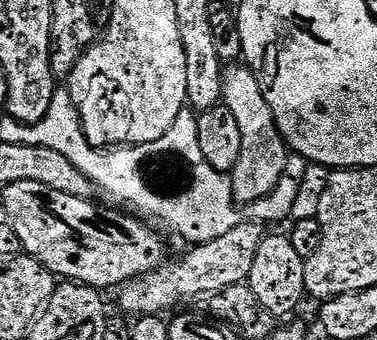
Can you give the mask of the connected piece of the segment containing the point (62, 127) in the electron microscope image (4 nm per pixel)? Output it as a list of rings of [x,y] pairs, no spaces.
[[[56,101],[53,107],[53,119],[32,123],[24,134],[19,134],[17,140],[26,146],[44,146],[50,150],[61,152],[69,159],[77,169],[92,182],[100,184],[107,190],[111,198],[132,206],[140,215],[148,219],[156,218],[164,222],[171,230],[176,230],[187,244],[202,244],[217,240],[219,236],[225,236],[227,232],[240,225],[241,218],[235,209],[237,203],[231,191],[231,179],[226,174],[217,172],[209,160],[205,160],[205,152],[201,152],[201,136],[197,136],[197,124],[199,123],[196,111],[185,108],[177,116],[173,128],[161,136],[161,140],[153,140],[149,144],[141,144],[130,148],[96,148],[89,144],[89,140],[83,135],[83,124],[79,121],[79,113],[70,101]]]

